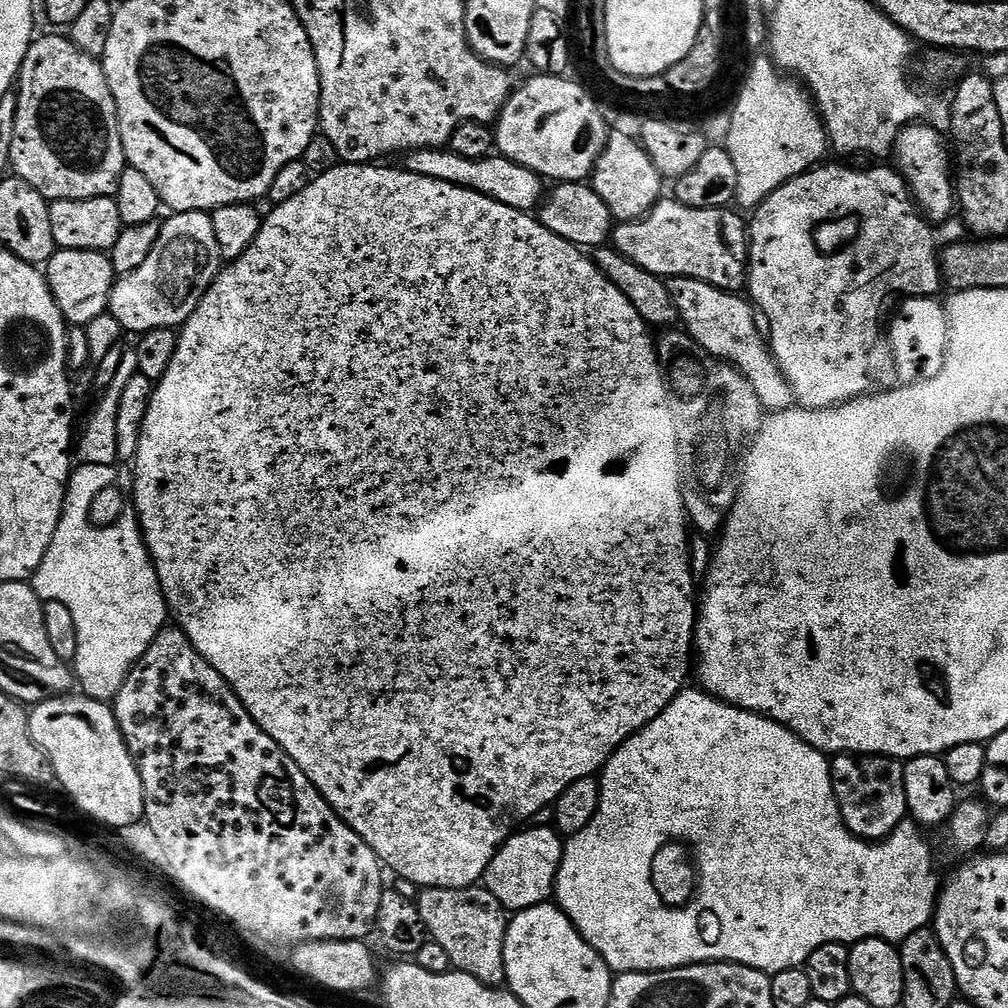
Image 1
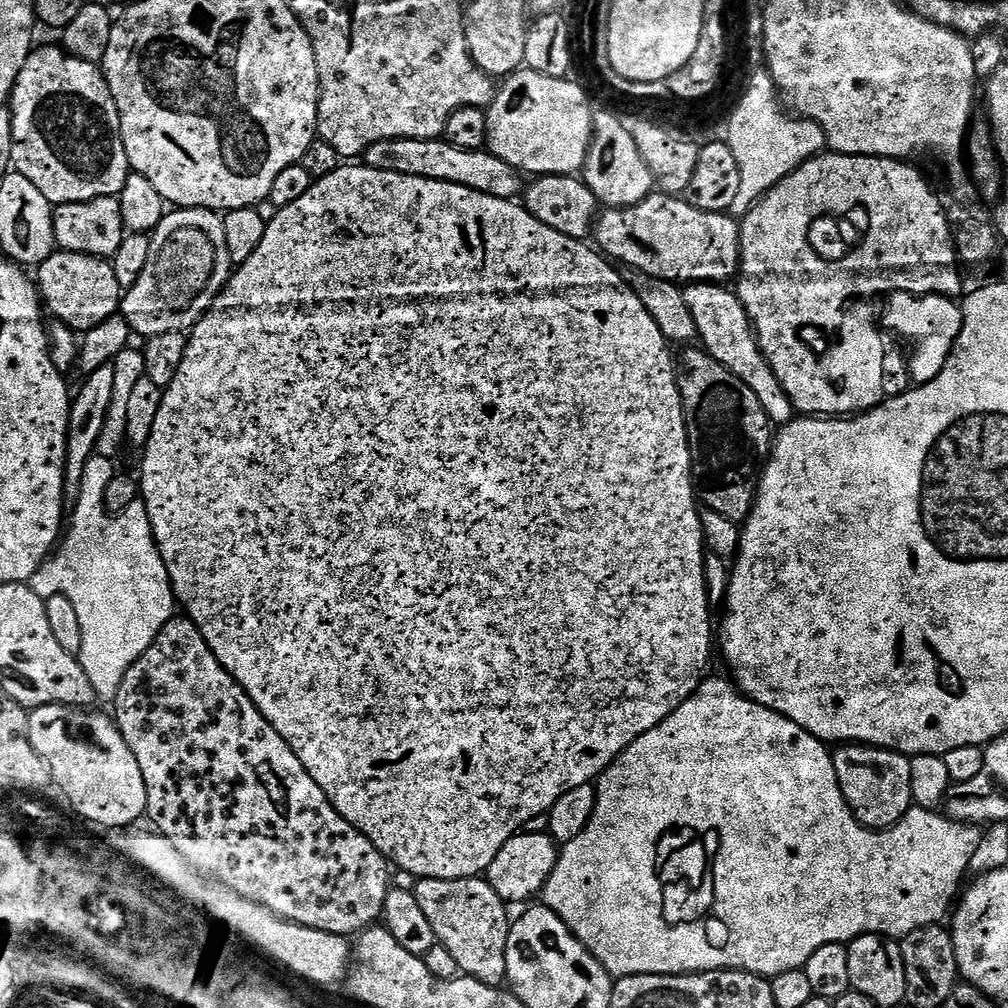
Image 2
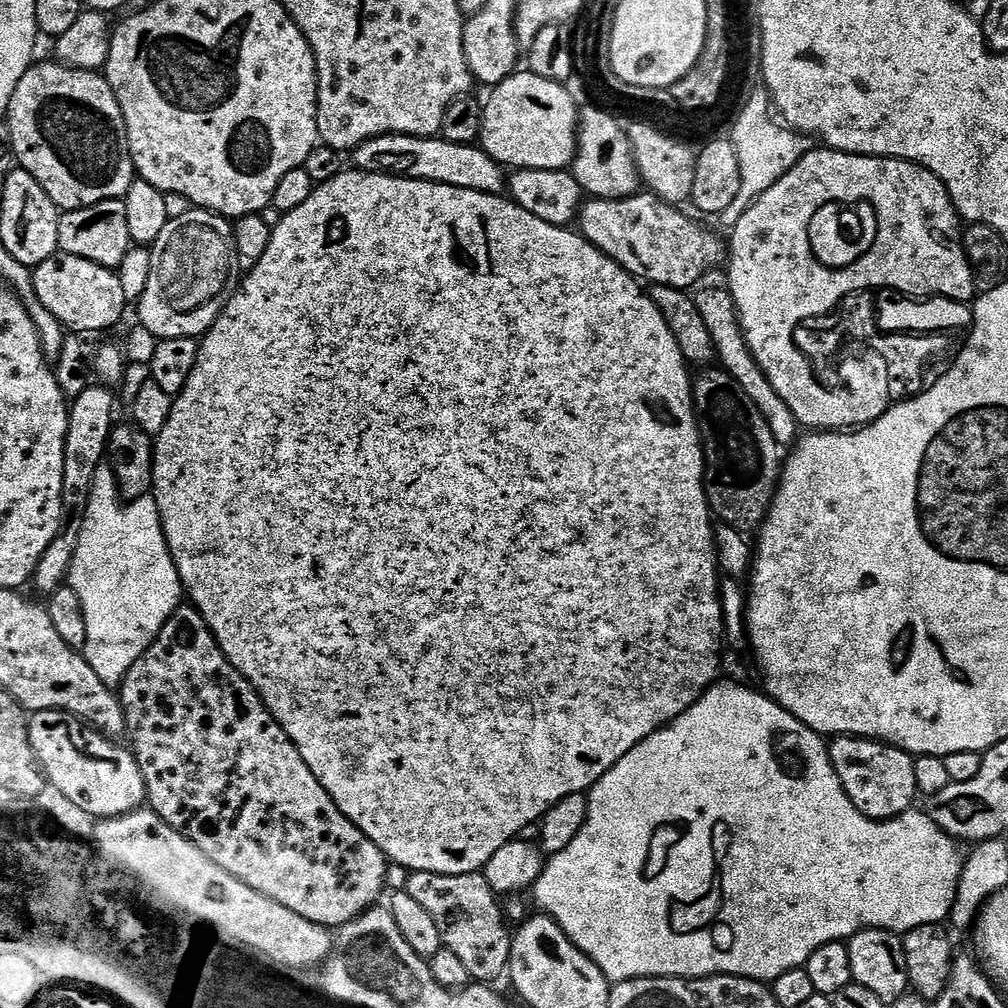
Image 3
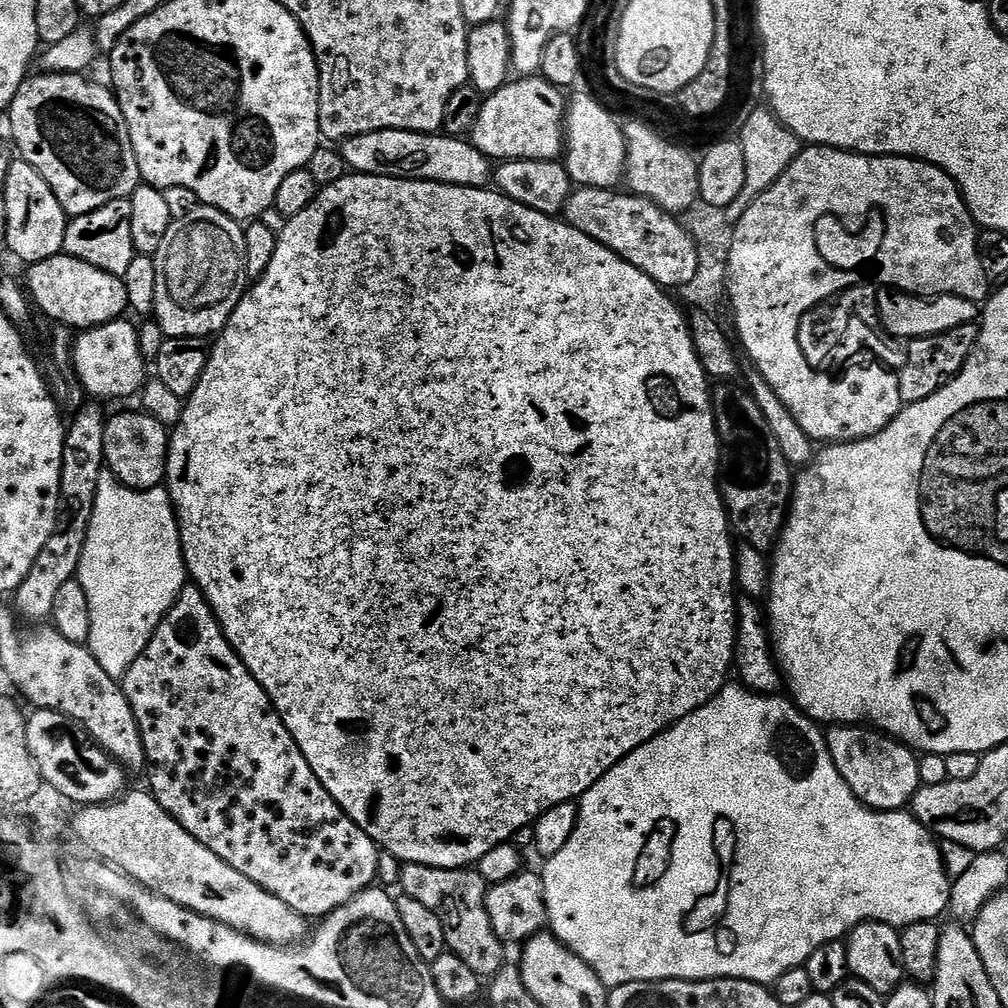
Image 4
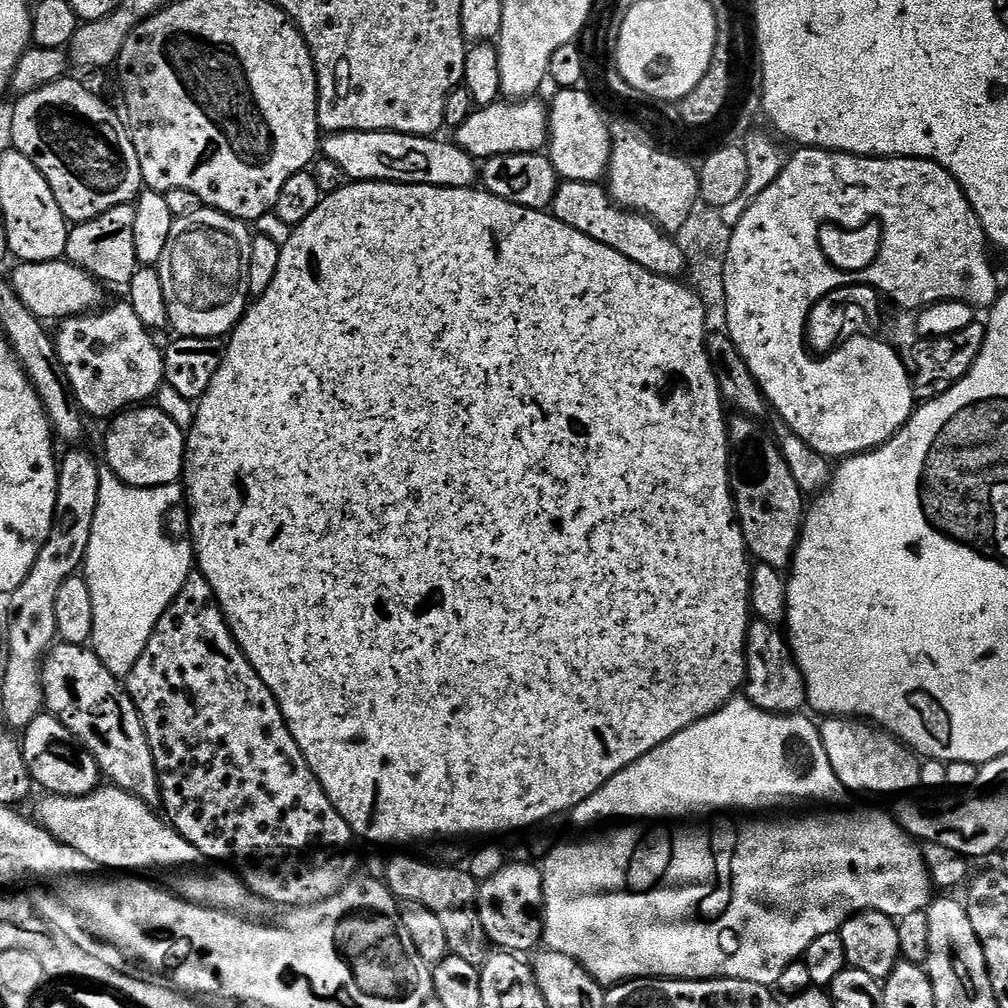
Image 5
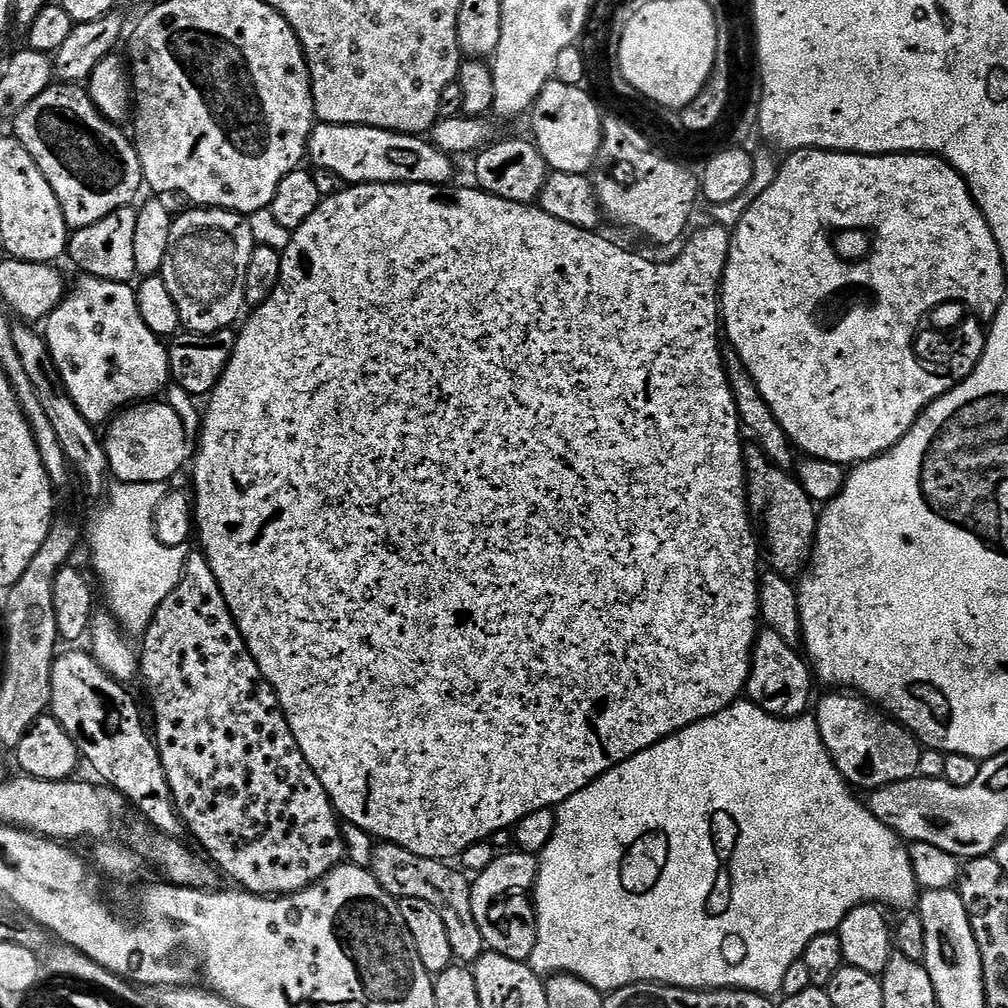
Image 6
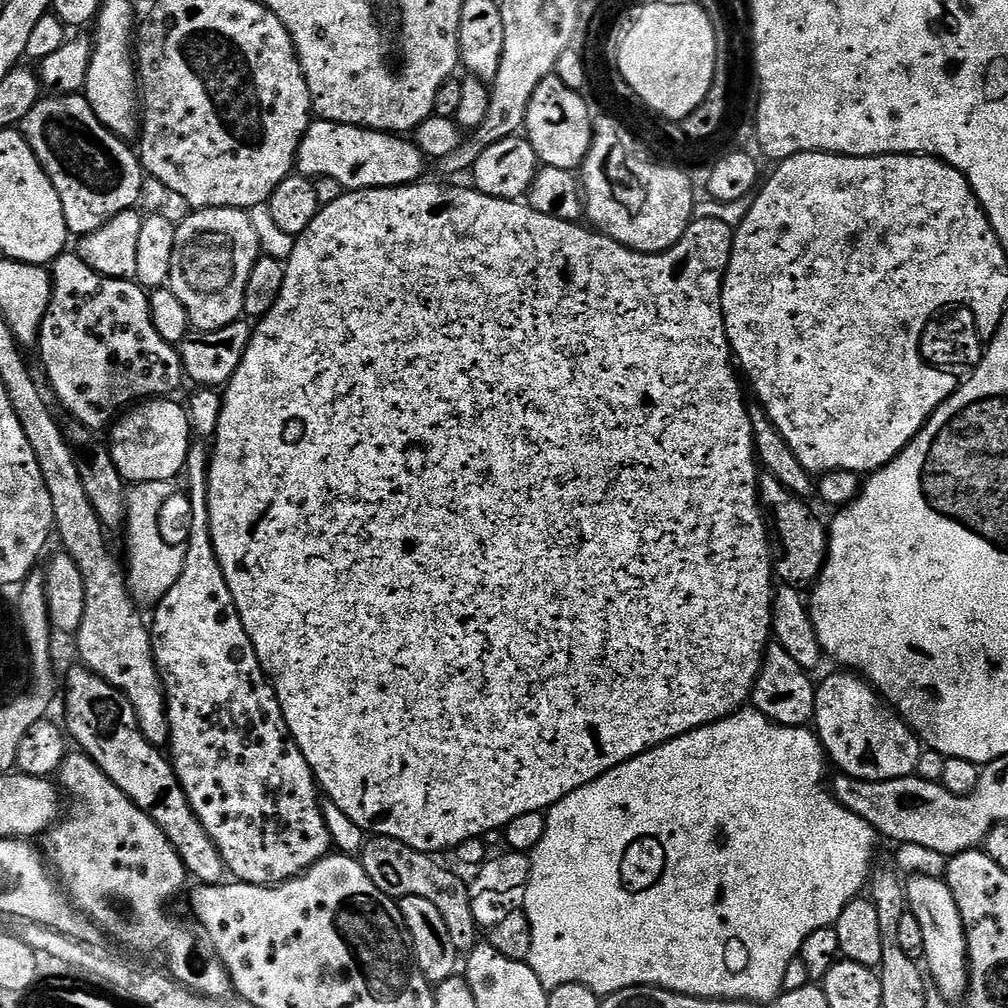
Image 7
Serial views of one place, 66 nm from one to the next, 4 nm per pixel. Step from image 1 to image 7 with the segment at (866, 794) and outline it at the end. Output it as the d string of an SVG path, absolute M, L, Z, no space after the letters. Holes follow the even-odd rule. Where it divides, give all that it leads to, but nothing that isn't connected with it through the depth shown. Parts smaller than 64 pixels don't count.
M836 670L833 676L816 684L816 701L814 702L814 731L820 738L827 759L837 764L839 771L845 776L853 776L859 780L870 782L886 782L894 778L902 778L915 773L918 758L922 751L921 741L915 732L901 720L896 709L889 706L884 697L859 674L848 670Z

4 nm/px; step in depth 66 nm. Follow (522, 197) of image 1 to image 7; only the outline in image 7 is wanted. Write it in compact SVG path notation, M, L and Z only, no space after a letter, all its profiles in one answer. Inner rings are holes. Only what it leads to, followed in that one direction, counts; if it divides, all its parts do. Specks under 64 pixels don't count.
M313 119L296 151L295 167L299 175L309 178L325 176L342 182L346 190L357 188L401 188L403 184L415 184L424 172L426 157L411 139L390 132L376 132L373 128L359 128L353 124L335 124L329 120Z

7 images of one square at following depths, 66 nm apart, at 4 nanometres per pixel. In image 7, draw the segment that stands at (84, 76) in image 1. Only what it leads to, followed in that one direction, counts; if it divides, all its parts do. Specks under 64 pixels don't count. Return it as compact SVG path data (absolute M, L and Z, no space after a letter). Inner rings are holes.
M45 95L26 114L22 131L30 150L38 158L40 165L46 170L54 190L58 190L58 198L62 198L62 210L66 214L66 226L73 237L79 238L98 230L110 218L135 209L140 200L140 191L144 188L146 173L135 151L127 148L121 137L114 135L94 114L87 95L53 96Z

